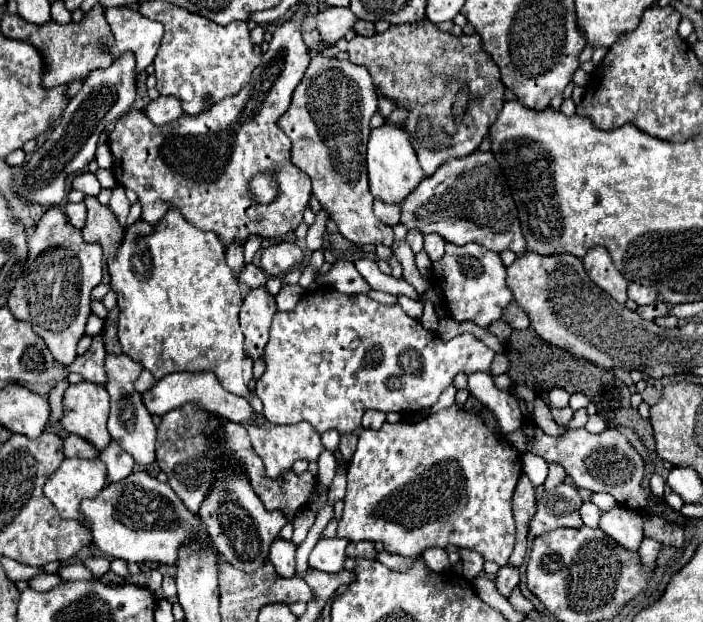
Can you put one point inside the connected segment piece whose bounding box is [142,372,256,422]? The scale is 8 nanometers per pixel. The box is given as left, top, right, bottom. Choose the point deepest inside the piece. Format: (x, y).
(171, 392)

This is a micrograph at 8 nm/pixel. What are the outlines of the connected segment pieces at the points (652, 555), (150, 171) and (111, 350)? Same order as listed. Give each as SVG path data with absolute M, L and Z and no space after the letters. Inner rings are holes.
M644 536L644 540L642 540L642 546L640 546L640 556L642 556L642 564L644 566L652 566L654 562L656 562L656 558L658 558L658 552L660 552L660 548L662 548L662 544L658 542L658 540L654 540L654 538L648 538L648 536Z
M300 6L300 10L294 14L290 22L274 30L270 48L264 54L262 64L252 72L250 82L236 96L224 98L222 102L218 102L216 106L198 116L182 114L172 124L164 126L154 126L142 110L134 108L116 120L112 132L108 134L108 146L114 156L112 172L120 186L132 188L138 194L144 222L156 226L156 222L160 222L160 218L164 218L164 214L170 208L178 208L190 224L194 224L200 230L214 232L224 246L230 246L234 242L246 244L250 236L260 236L264 240L282 240L286 234L294 232L302 224L302 214L312 196L310 178L290 162L292 142L278 126L278 118L288 110L292 92L310 64L308 46L304 44L300 32L304 14L306 8ZM272 168L276 170L276 178L280 182L278 198L266 206L256 204L250 198L248 182L252 180L252 174Z
M112 308L106 316L106 324L104 324L104 346L108 354L122 354L122 346L118 344L118 334L116 334L116 316L118 310Z

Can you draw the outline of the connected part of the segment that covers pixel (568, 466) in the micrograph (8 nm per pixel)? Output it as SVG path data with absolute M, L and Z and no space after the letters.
M538 428L530 450L532 454L542 456L546 462L560 462L578 488L612 494L618 504L630 510L642 510L650 502L650 492L642 488L644 460L618 430L610 428L602 434L590 434L586 428L580 428L570 430L564 436L548 436Z

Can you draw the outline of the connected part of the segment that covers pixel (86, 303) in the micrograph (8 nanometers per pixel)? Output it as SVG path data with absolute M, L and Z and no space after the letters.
M48 208L46 214L38 220L34 234L28 236L28 260L22 278L16 280L16 286L10 290L8 308L18 320L32 324L32 330L46 342L54 358L62 364L70 364L76 358L76 344L84 334L86 320L90 316L90 292L102 280L102 252L98 244L86 244L82 232L76 230L58 208Z

